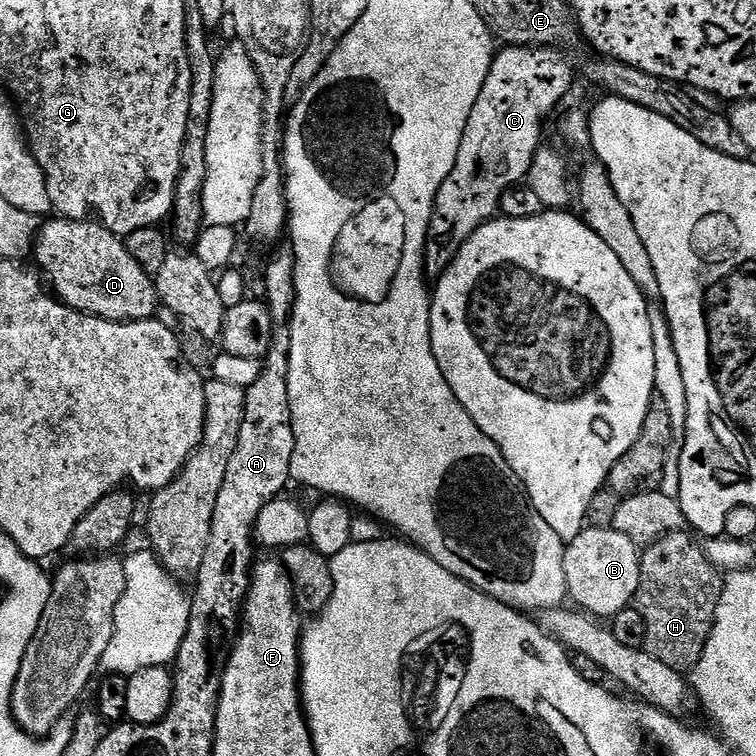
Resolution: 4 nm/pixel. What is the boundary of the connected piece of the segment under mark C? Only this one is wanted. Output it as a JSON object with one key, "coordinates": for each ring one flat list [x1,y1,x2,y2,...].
{"coordinates":[[504,46,497,51,486,82,474,104,468,119,464,138,460,143,456,166,436,196,434,213,434,248,443,262,451,261,456,251,474,233,500,212,500,200,508,188,515,188,532,169,536,153,541,151,540,135,544,132,544,119,560,104,560,99,572,88,572,68,563,56,563,51,554,48,513,48]]}

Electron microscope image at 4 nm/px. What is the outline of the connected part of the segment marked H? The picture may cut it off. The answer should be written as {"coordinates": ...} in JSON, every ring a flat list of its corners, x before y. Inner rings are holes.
{"coordinates":[[684,530,668,532,640,552,640,581,634,601,644,620,644,651,682,674,695,668,702,658,724,589,721,569,712,565,695,539]]}

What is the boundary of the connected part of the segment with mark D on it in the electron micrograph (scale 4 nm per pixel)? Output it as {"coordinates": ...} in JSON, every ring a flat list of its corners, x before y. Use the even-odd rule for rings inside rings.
{"coordinates":[[92,218,86,220,55,219,49,219,40,228,35,239,34,255,36,254,37,262,44,267,43,275,60,303,84,312,88,316,100,316,104,320,150,320,157,315,156,307,160,308,162,303,155,279,150,275,149,269,143,268,132,257,127,243,121,237]]}

